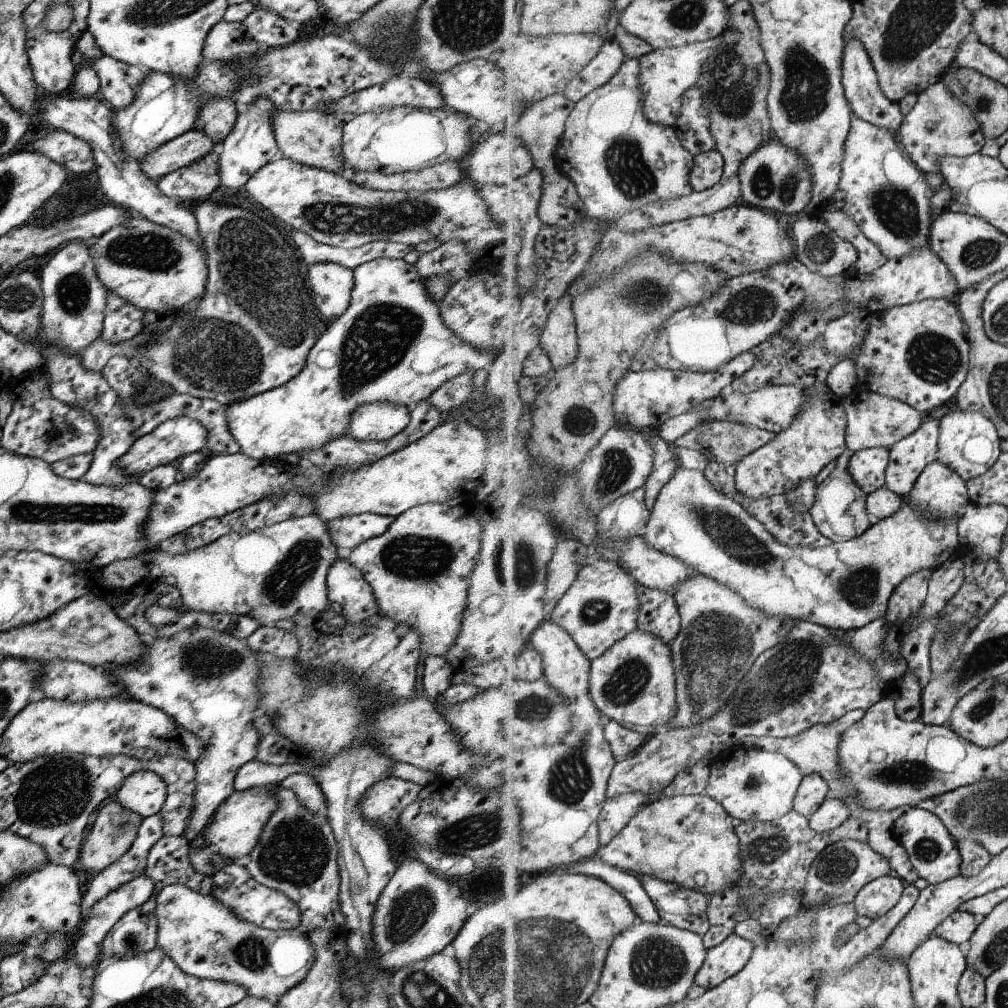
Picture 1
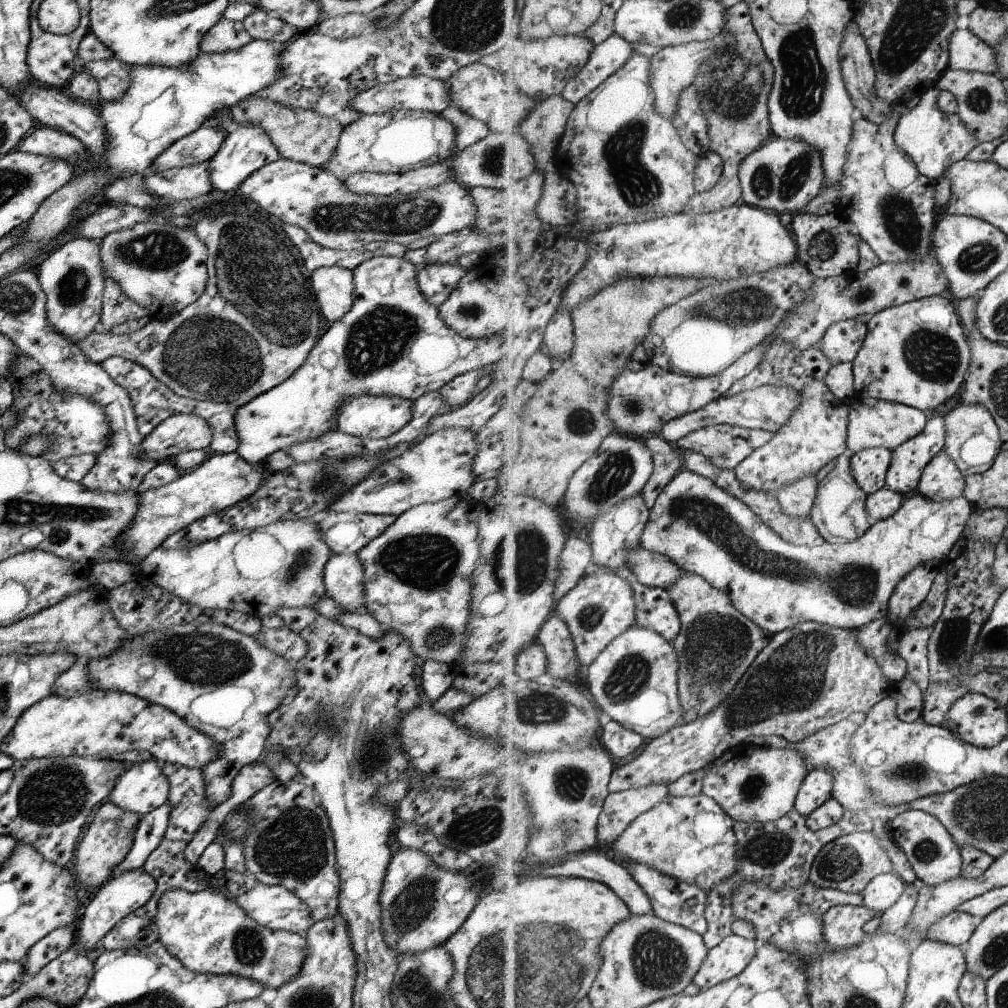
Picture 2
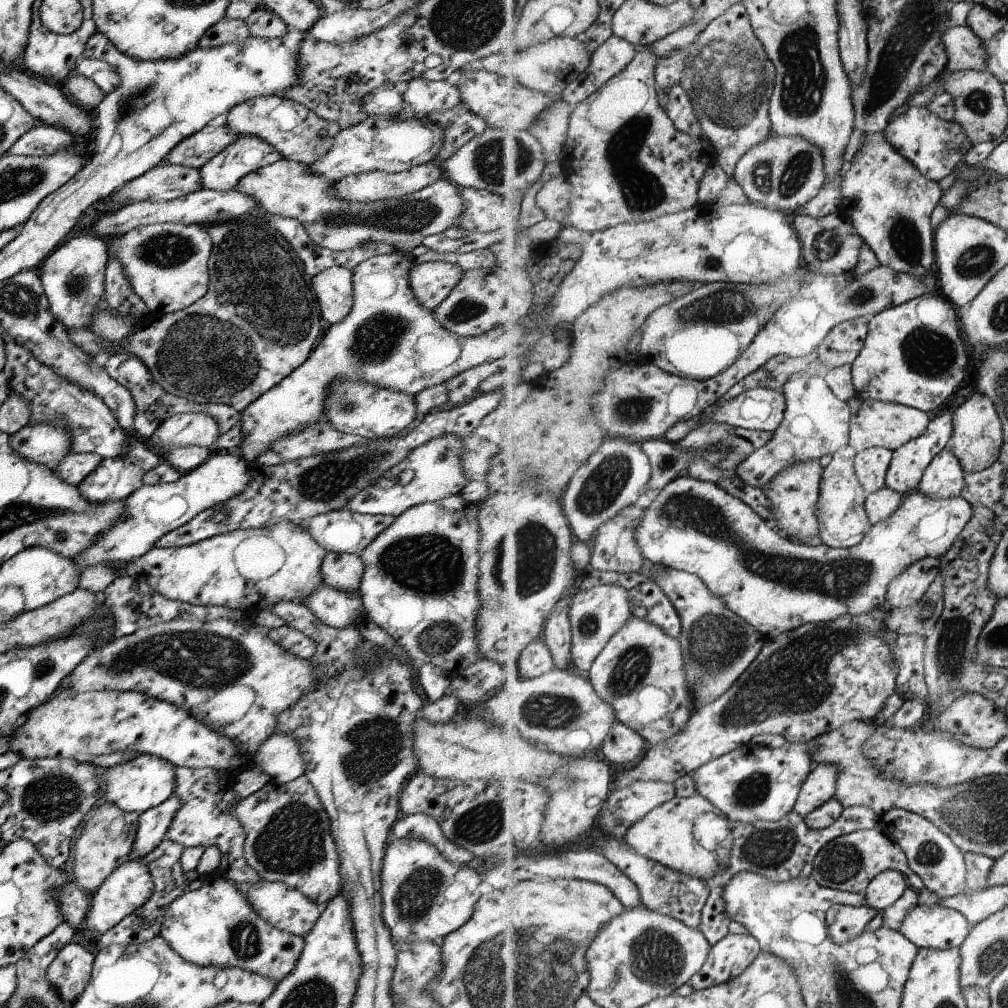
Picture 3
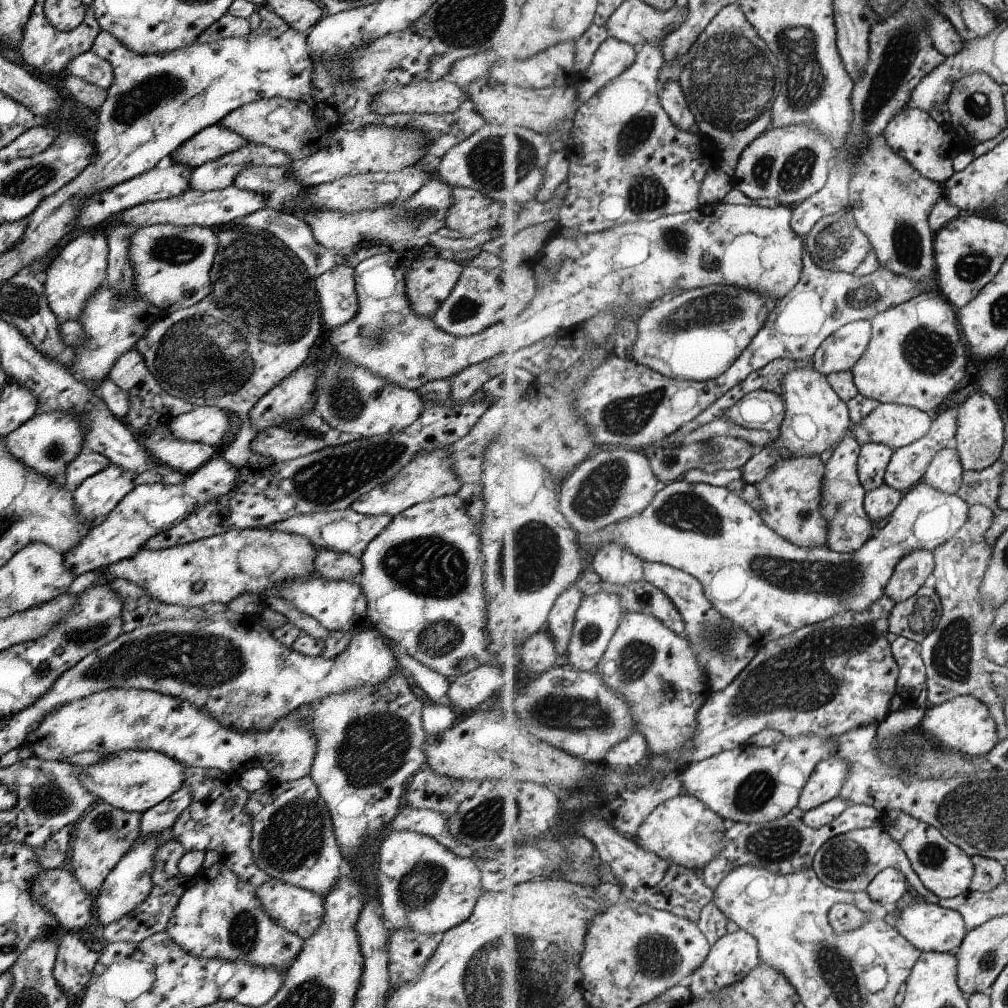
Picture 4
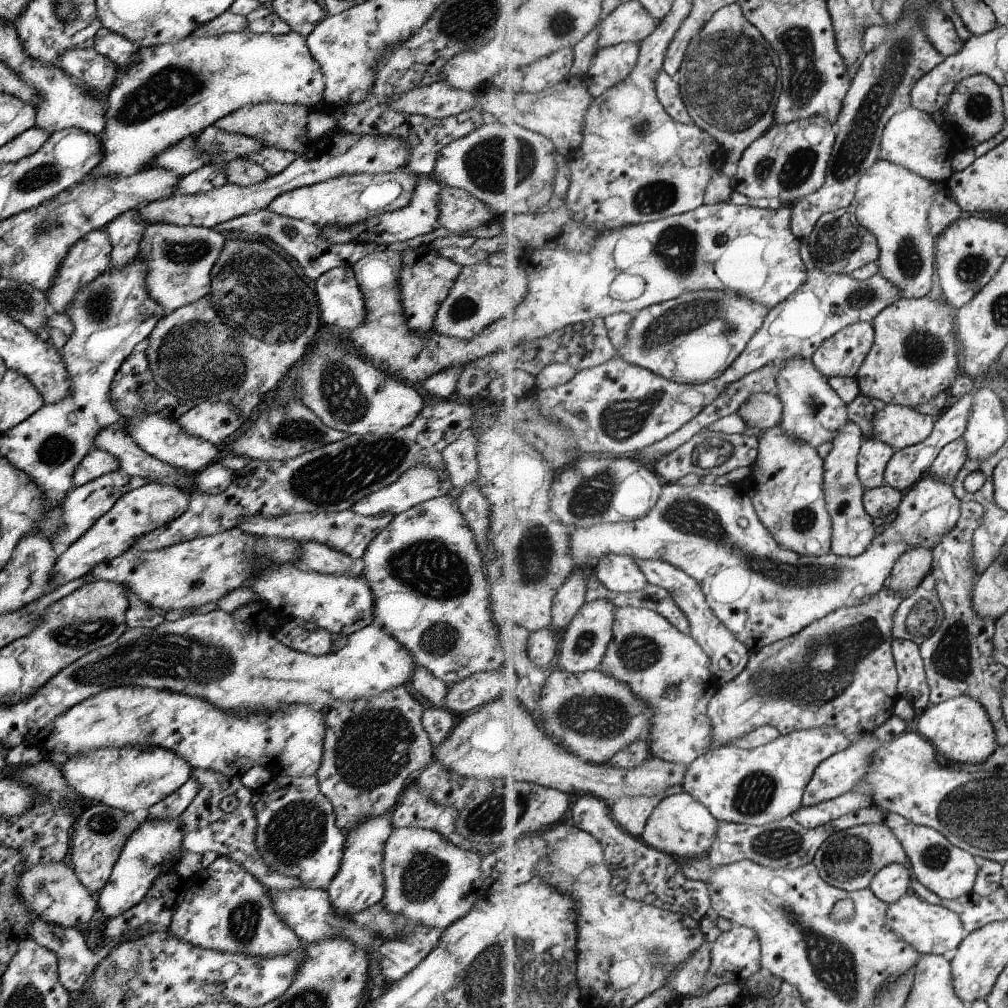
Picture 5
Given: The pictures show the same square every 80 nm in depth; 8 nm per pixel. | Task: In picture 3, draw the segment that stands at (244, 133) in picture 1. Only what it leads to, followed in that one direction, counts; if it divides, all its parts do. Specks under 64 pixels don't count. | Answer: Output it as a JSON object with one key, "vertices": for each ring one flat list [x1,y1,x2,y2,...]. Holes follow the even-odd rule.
{"vertices":[[237,135,237,138,219,154,215,154,204,166,199,168,199,182,202,189,211,191,225,191,235,189,239,180,243,179,249,172,258,170,263,166,273,164,283,159,283,156,273,146,263,142,257,136]]}

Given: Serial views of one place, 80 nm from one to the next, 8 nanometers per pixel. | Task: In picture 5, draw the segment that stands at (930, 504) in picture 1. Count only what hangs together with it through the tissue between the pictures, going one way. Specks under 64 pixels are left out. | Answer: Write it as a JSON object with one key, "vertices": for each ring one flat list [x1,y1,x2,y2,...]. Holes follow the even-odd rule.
{"vertices":[[963,438,951,442,931,466,930,475,954,485,957,476,969,461,969,446]]}

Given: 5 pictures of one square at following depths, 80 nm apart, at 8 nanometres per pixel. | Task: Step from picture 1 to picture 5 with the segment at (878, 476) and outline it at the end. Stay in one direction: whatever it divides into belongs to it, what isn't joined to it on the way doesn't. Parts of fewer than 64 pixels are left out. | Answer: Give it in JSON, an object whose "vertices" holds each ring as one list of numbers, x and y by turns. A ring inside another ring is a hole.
{"vertices":[[865,440,858,462,858,475,865,490,885,485,885,472,897,450,881,440]]}

